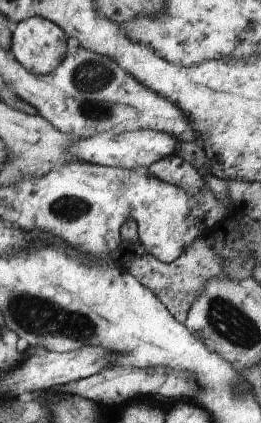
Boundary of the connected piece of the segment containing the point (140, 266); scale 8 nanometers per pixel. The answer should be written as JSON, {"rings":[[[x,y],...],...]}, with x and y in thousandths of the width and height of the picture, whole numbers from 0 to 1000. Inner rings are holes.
{"rings":[[[785,544],[743,570],[713,582],[713,589],[651,622],[628,622],[586,603],[521,608],[487,624],[487,641],[502,645],[548,676],[579,683],[594,700],[640,726],[655,747],[674,759],[705,764],[720,749],[724,730],[747,707],[782,686],[782,674],[801,657],[843,652],[870,655],[854,643],[858,615],[820,593],[820,586],[789,570]]]}

